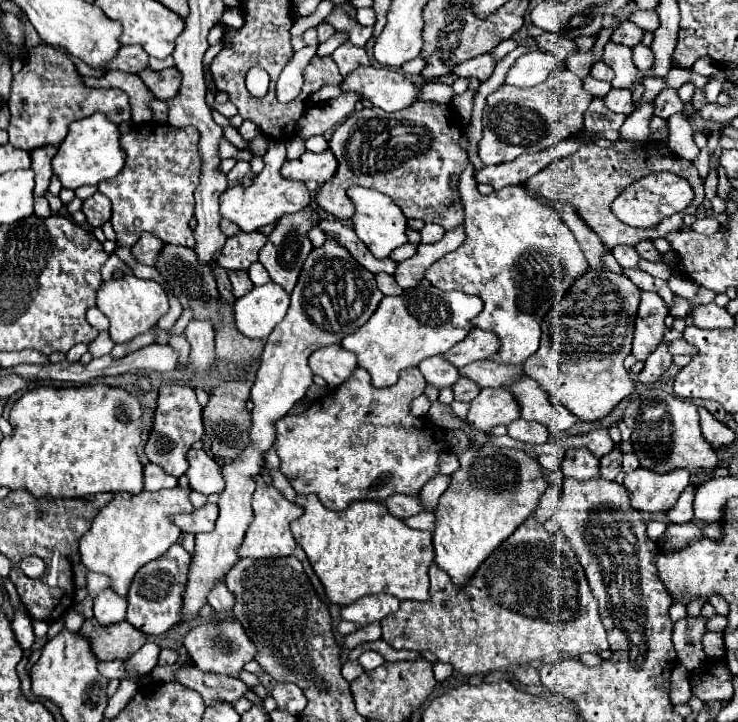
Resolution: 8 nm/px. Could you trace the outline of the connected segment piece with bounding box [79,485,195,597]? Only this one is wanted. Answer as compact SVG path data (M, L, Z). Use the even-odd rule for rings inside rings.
M173 487L159 491L141 491L137 495L117 493L109 505L105 505L93 519L91 529L79 541L79 555L89 571L105 573L111 577L111 589L121 597L127 597L131 577L149 561L167 553L167 549L179 541L181 529L171 523L173 513L193 511L189 499L191 487Z

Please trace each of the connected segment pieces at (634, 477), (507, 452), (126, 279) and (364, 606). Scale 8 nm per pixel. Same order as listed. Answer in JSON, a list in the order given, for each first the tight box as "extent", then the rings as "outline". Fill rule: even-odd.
[{"extent":[623,467,689,515],"outline":[[[639,467],[625,475],[623,485],[629,491],[631,507],[635,511],[665,515],[689,485],[689,473],[685,469],[677,469],[675,473],[657,475],[647,473],[647,469]]]},{"extent":[433,431,547,587],"outline":[[[449,431],[449,443],[461,467],[451,475],[451,485],[441,495],[435,509],[437,527],[433,533],[433,547],[437,565],[455,585],[463,587],[497,545],[537,509],[537,501],[547,489],[547,479],[537,457],[523,449],[487,445],[475,451],[469,449],[469,439],[463,431]]]},{"extent":[97,273,169,343],"outline":[[[123,273],[121,279],[111,277],[109,281],[101,283],[97,291],[97,307],[111,321],[111,327],[109,327],[111,339],[115,343],[125,343],[145,333],[153,325],[157,325],[157,321],[169,311],[169,301],[163,287],[157,281],[145,281],[145,279],[137,279],[135,275]]]},{"extent":[341,593,401,627],"outline":[[[379,593],[379,595],[367,595],[363,599],[357,599],[355,603],[347,605],[341,609],[341,617],[347,621],[355,621],[361,627],[381,621],[389,613],[395,613],[401,605],[401,599],[389,595],[389,593]]]}]

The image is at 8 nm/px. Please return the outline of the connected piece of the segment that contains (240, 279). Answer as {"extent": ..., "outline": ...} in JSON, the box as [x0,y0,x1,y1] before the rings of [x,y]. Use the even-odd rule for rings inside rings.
{"extent":[229,271,251,297],"outline":[[[229,271],[229,281],[233,287],[233,295],[235,297],[243,297],[245,293],[251,291],[251,279],[247,277],[245,271]]]}

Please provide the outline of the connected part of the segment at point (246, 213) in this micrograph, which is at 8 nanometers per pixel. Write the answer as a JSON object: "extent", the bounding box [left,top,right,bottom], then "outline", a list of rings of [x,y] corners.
{"extent":[221,141,311,231],"outline":[[[271,141],[267,155],[263,157],[265,169],[253,179],[251,187],[233,187],[221,195],[221,215],[239,225],[241,231],[257,231],[263,225],[279,221],[287,213],[297,213],[311,203],[311,195],[301,181],[287,181],[281,177],[279,169],[285,163],[285,145],[281,141]]]}

